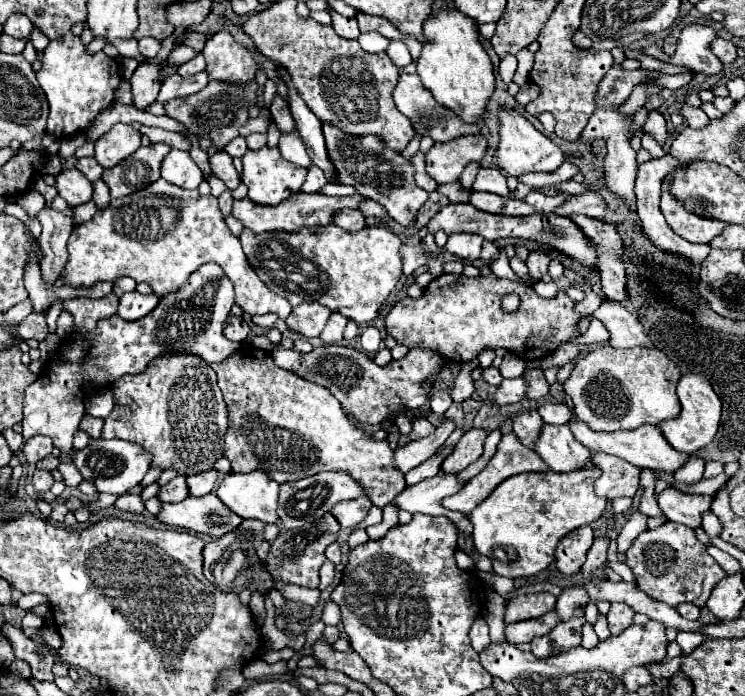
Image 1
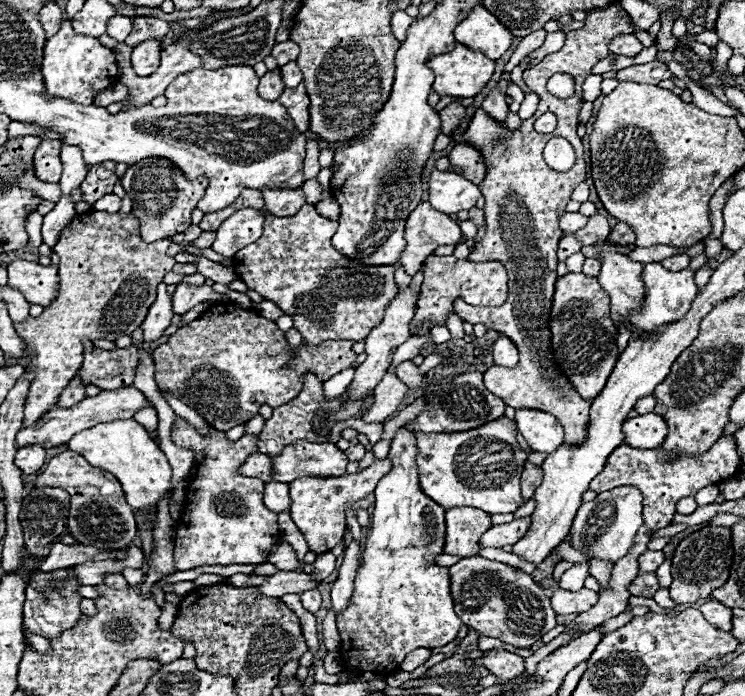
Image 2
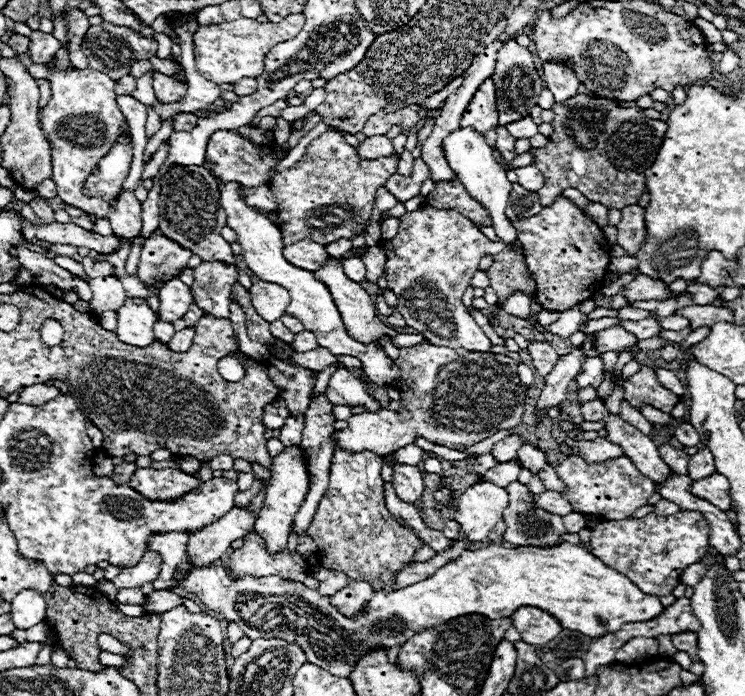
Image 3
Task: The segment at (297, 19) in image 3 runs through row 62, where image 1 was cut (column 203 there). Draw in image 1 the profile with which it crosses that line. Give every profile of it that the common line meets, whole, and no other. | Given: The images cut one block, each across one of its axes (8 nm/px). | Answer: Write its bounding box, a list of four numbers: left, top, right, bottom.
[62,178,292,320]

